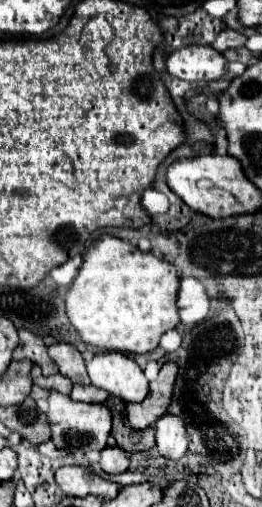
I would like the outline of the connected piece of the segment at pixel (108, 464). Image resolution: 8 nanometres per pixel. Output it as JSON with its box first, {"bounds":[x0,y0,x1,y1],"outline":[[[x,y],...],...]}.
{"bounds":[100,447,130,475],"outline":[[[104,447],[100,453],[100,467],[104,473],[108,475],[116,475],[116,473],[124,473],[130,465],[128,461],[128,453],[118,449],[118,447]]]}

